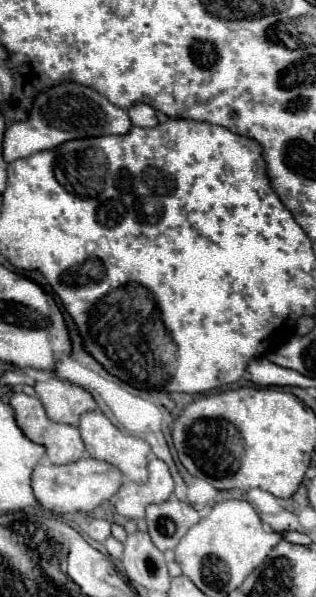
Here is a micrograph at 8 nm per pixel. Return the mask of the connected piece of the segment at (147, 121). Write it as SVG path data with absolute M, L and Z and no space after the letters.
M135 103L129 109L129 117L131 117L133 125L137 125L137 127L155 127L157 125L155 109L151 105L145 105L145 103Z

